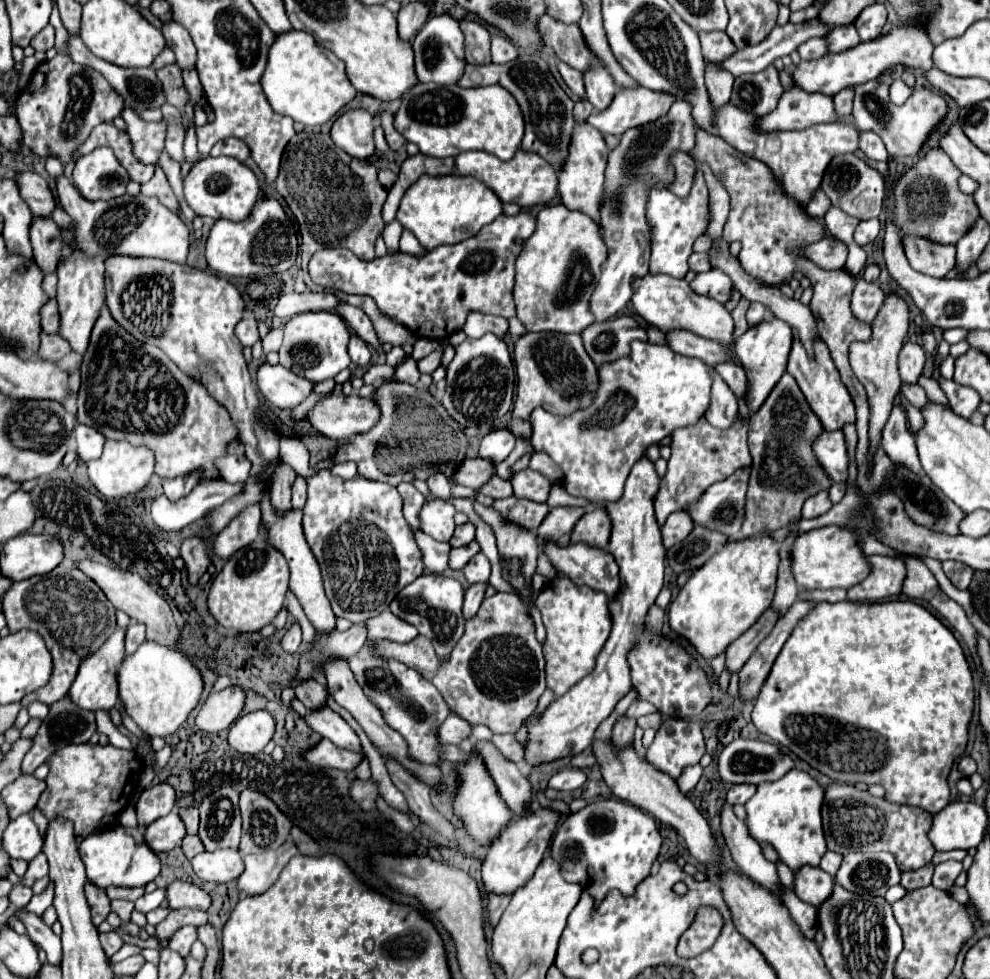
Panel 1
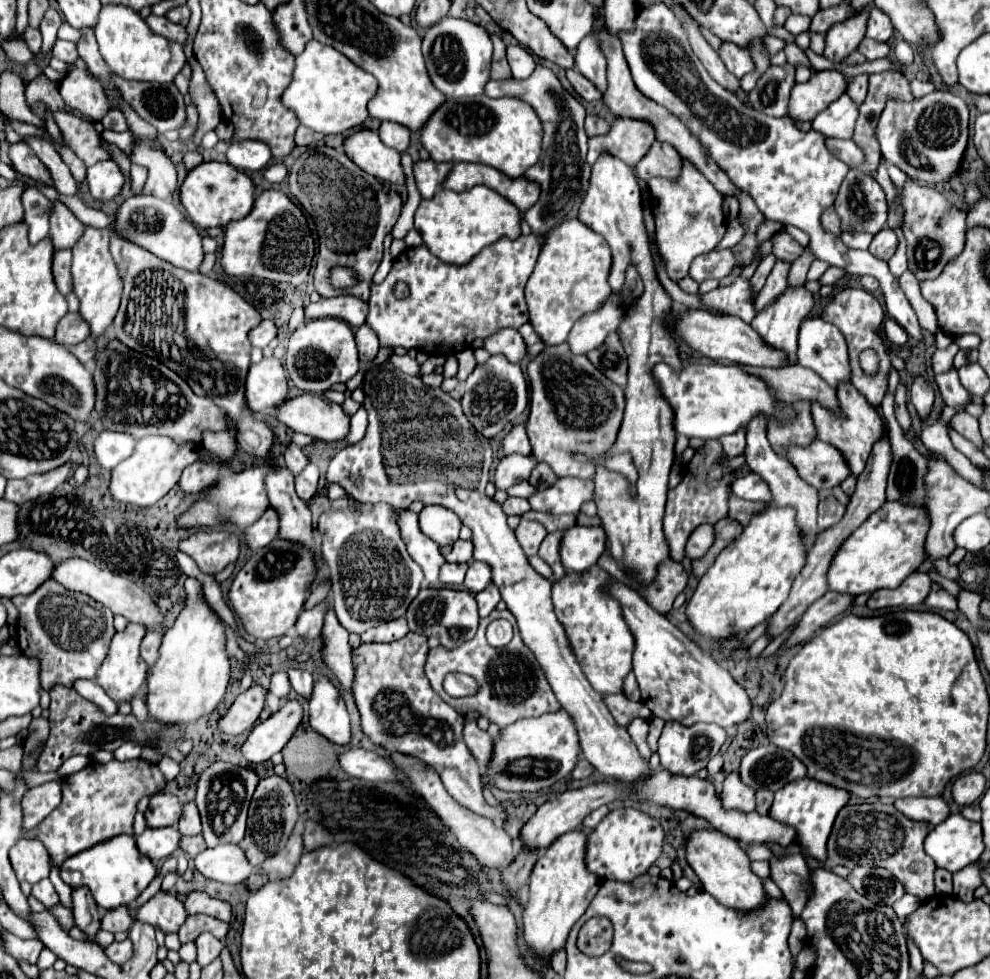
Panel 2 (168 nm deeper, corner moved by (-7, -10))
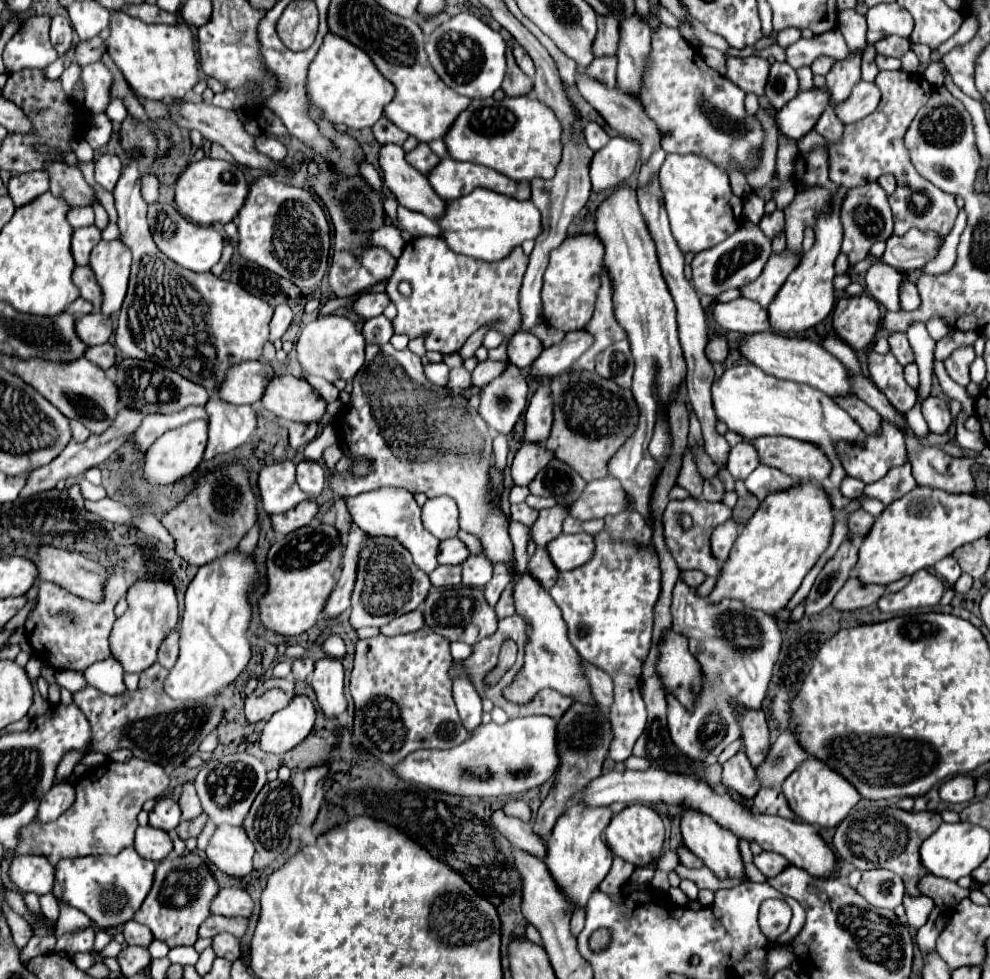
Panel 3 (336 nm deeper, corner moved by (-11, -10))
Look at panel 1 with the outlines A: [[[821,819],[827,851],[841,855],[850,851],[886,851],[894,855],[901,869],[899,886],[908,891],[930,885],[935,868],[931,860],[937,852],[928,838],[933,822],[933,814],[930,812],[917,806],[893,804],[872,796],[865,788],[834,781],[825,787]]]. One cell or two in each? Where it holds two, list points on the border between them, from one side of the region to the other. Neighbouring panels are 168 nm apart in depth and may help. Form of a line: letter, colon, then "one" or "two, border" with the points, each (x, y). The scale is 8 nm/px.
A: two, border (930, 862), (915, 870), (901, 872)

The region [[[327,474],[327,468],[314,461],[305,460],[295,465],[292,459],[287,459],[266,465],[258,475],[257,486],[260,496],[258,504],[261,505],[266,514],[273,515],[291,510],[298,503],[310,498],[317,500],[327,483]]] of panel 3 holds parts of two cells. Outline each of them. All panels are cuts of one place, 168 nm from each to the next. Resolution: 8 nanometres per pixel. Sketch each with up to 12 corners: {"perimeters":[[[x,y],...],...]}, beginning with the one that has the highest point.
{"perimeters":[[[292,459],[259,472],[258,504],[266,514],[310,499]],[[319,462],[296,464],[302,493],[317,500],[327,483]]]}

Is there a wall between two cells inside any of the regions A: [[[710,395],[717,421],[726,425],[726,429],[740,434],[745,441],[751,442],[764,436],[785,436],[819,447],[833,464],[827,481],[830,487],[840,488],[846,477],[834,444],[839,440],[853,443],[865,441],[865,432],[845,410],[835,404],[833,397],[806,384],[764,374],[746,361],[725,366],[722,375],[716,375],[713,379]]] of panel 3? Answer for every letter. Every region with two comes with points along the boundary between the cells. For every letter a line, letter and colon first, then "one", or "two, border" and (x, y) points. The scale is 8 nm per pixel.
A: one

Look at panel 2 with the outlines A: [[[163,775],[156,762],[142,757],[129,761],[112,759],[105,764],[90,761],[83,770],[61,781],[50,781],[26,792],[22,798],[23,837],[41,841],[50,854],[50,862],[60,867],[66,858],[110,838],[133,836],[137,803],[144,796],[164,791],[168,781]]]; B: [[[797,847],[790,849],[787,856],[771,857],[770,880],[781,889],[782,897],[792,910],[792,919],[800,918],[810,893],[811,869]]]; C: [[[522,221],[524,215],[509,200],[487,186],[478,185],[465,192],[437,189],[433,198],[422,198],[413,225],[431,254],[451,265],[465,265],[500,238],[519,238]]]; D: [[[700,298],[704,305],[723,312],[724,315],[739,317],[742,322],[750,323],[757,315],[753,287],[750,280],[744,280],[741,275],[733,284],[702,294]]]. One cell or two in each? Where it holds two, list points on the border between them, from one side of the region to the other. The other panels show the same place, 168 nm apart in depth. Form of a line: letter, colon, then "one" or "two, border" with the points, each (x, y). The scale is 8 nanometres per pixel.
A: two, border (61, 781), (60, 803), (37, 825), (24, 831)
B: one
C: one
D: one

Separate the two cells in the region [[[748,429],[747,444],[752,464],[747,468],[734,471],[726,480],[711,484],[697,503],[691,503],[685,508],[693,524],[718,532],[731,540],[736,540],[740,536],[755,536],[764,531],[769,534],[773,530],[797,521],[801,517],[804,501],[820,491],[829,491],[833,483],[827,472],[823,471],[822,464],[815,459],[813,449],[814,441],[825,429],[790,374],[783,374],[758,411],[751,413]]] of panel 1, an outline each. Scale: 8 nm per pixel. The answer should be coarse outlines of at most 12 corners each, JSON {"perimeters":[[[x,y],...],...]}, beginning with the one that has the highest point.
{"perimeters":[[[783,374],[748,426],[741,536],[801,517],[833,480],[825,429]],[[750,470],[711,484],[685,508],[696,526],[741,536]]]}

